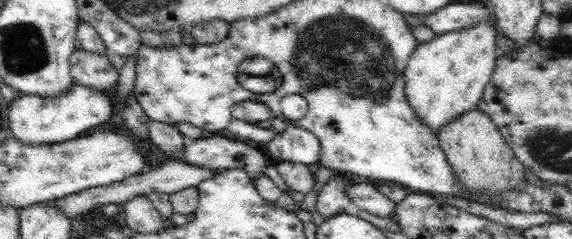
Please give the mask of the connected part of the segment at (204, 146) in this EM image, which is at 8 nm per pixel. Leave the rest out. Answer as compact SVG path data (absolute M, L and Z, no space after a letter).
M228 134L188 141L181 162L211 170L243 169L257 181L264 175L265 159L259 149Z

